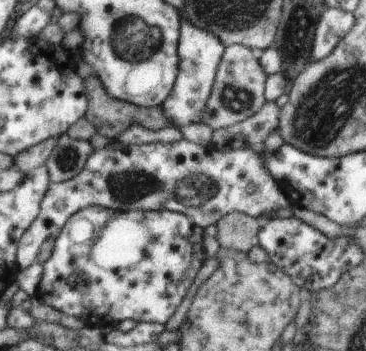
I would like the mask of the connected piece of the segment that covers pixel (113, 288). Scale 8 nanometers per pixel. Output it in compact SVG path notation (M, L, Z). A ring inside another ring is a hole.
M92 205L69 218L55 238L51 257L43 264L44 274L38 294L42 302L64 314L78 316L88 325L104 330L112 322L134 320L162 323L174 316L202 268L202 226L179 211L117 211Z

